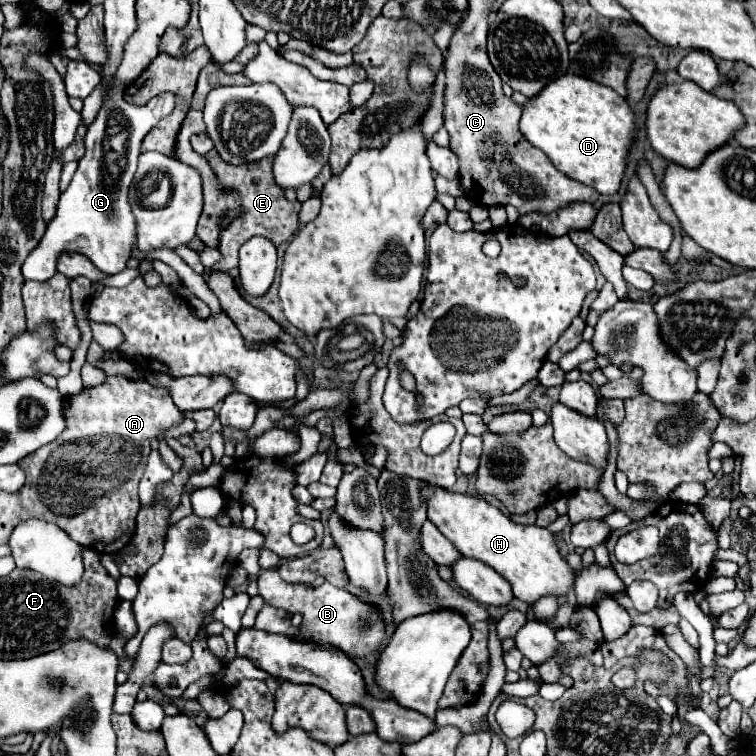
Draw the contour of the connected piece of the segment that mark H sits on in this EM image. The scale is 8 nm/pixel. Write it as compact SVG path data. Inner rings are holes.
M424 485L420 495L428 505L428 519L438 531L466 557L474 557L500 573L514 591L514 597L524 603L534 603L544 595L564 595L572 585L574 571L556 551L554 535L538 525L520 525L506 517L498 507L492 507L482 497L454 493L444 487Z

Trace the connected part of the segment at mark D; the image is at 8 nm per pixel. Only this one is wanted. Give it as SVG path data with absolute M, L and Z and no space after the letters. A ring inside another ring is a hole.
M566 73L564 77L550 81L538 95L528 99L524 103L520 119L520 133L526 137L530 145L542 149L558 171L562 171L574 181L594 187L600 195L612 195L620 187L628 159L628 149L634 139L632 129L634 129L634 115L624 97L620 97L612 87L600 85L588 77L572 73Z

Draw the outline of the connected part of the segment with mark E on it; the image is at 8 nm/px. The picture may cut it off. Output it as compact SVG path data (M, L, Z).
M210 151L208 155L208 163L218 179L218 183L226 189L232 189L240 195L240 215L236 219L232 219L232 223L228 223L222 231L220 231L220 239L218 239L218 247L222 251L222 271L228 271L232 267L238 265L238 249L242 243L246 243L250 237L254 235L262 235L266 239L270 239L274 245L280 245L284 241L290 241L296 231L298 231L298 211L300 211L300 203L290 203L284 197L284 191L276 185L274 177L272 177L272 161L274 157L264 157L260 161L254 163L240 163L240 165L230 165L226 163L218 151Z

